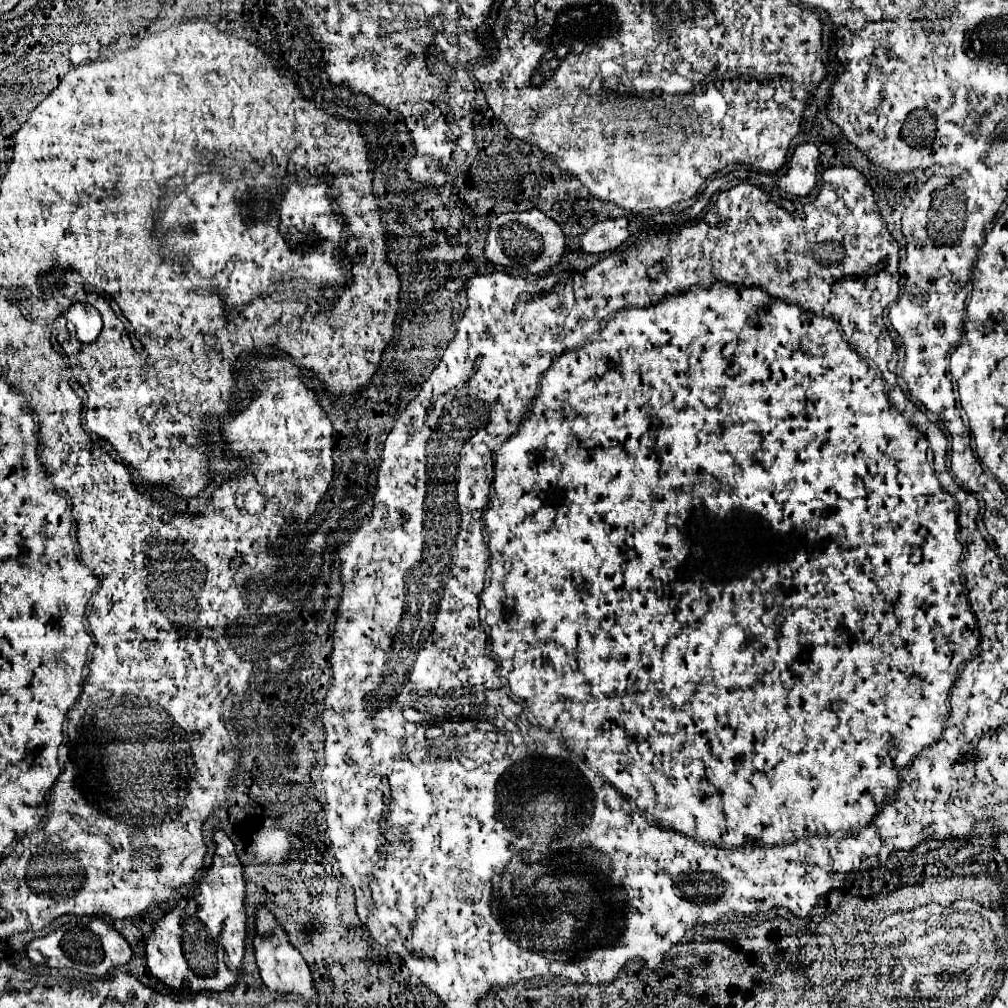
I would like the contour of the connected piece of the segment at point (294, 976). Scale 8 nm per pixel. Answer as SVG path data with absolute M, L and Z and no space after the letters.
M259 907L255 913L255 937L253 937L253 947L255 947L255 961L257 969L261 973L263 983L269 987L269 991L279 991L279 993L299 993L307 999L315 999L315 983L311 977L311 971L303 959L303 955L289 943L289 937L285 929L275 921L273 913L265 907Z

